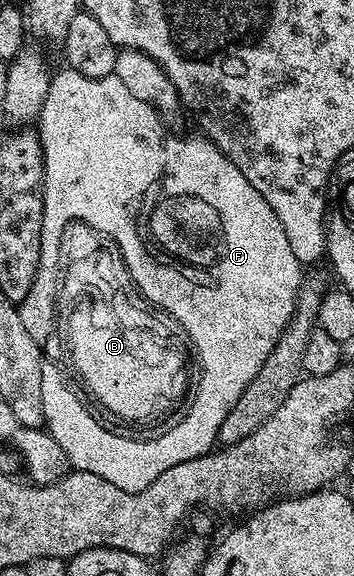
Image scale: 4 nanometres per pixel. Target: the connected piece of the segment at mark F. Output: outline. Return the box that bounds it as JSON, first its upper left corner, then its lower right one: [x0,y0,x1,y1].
[18,68,301,492]

